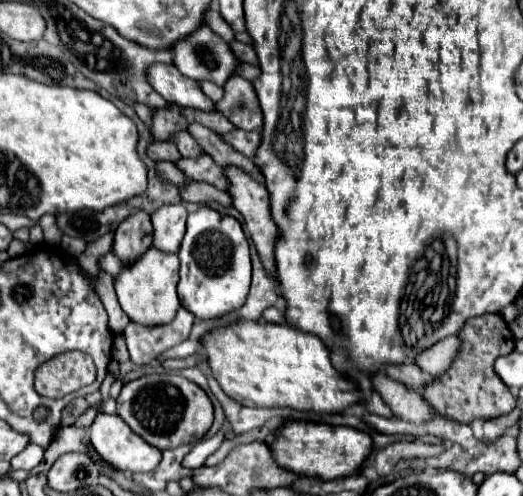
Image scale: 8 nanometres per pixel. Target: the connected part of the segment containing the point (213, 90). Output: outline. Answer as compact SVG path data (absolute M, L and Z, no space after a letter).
M199 82L199 86L201 86L203 94L205 94L207 98L211 98L213 102L217 102L217 100L223 98L223 88L221 88L221 86L217 86L217 84L213 84L213 82Z

